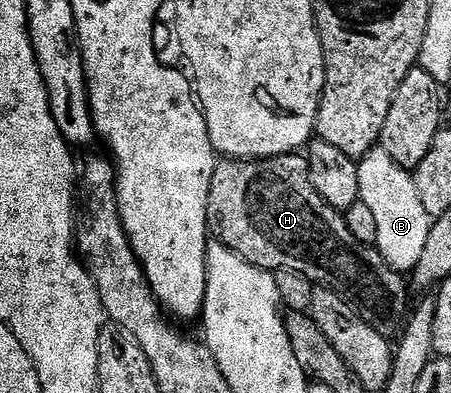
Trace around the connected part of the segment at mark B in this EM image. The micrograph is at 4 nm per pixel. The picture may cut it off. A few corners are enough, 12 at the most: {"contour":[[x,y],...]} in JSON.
{"contour":[[382,156],[358,163],[374,245],[414,271],[431,231],[414,177]]}

